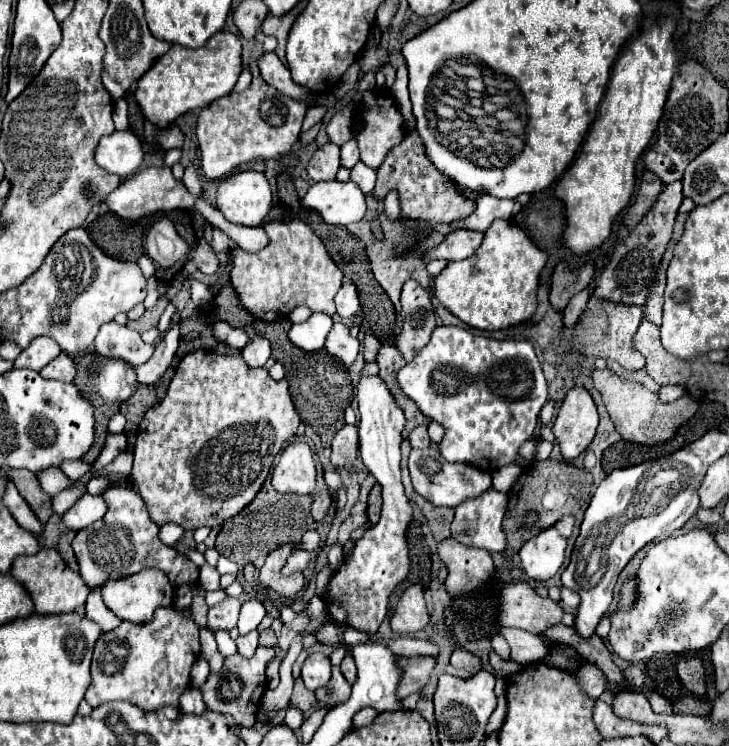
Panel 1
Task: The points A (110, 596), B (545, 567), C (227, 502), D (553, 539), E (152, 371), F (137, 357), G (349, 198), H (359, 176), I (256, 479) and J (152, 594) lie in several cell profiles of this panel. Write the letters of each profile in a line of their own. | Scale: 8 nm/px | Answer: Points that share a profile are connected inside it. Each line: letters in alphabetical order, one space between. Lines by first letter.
A J
B D
C I
E
F
G
H

